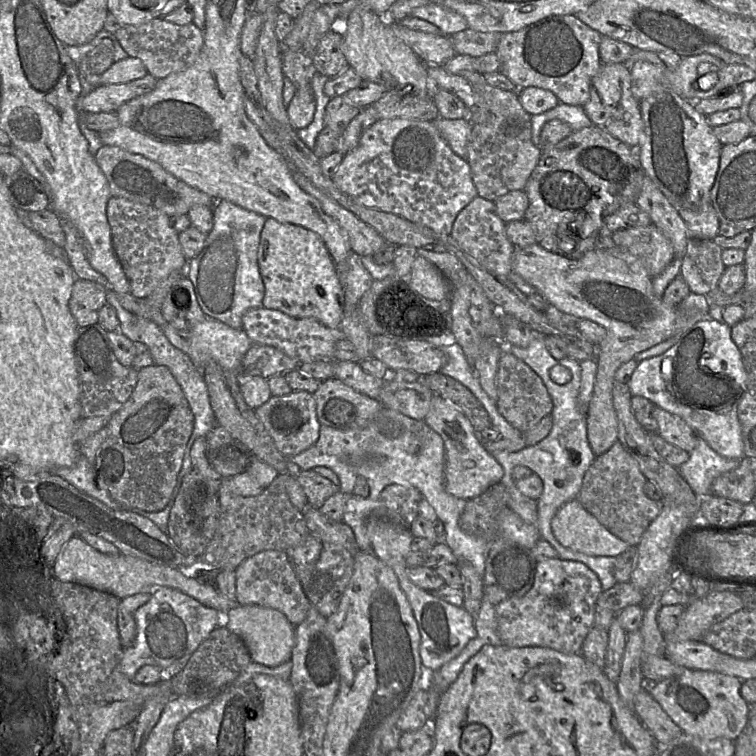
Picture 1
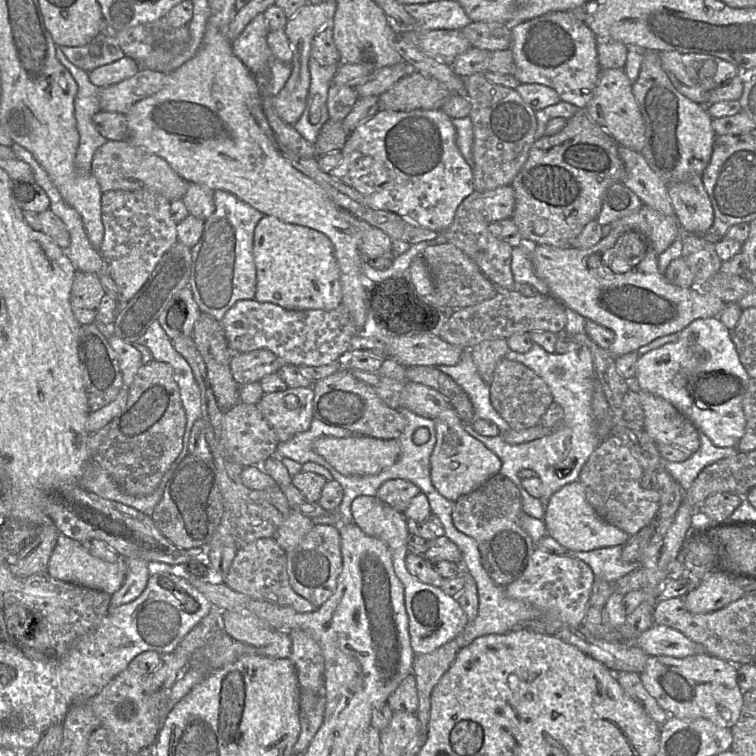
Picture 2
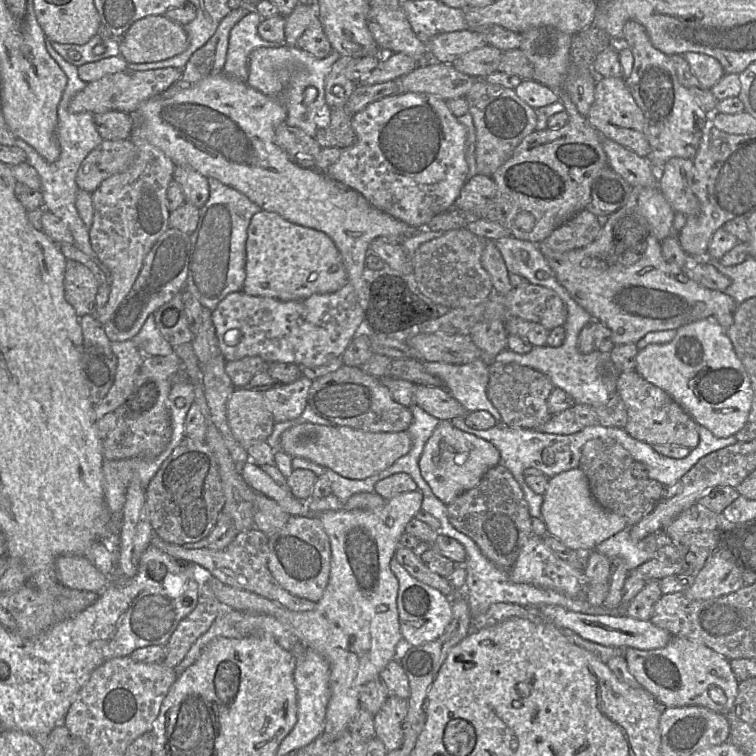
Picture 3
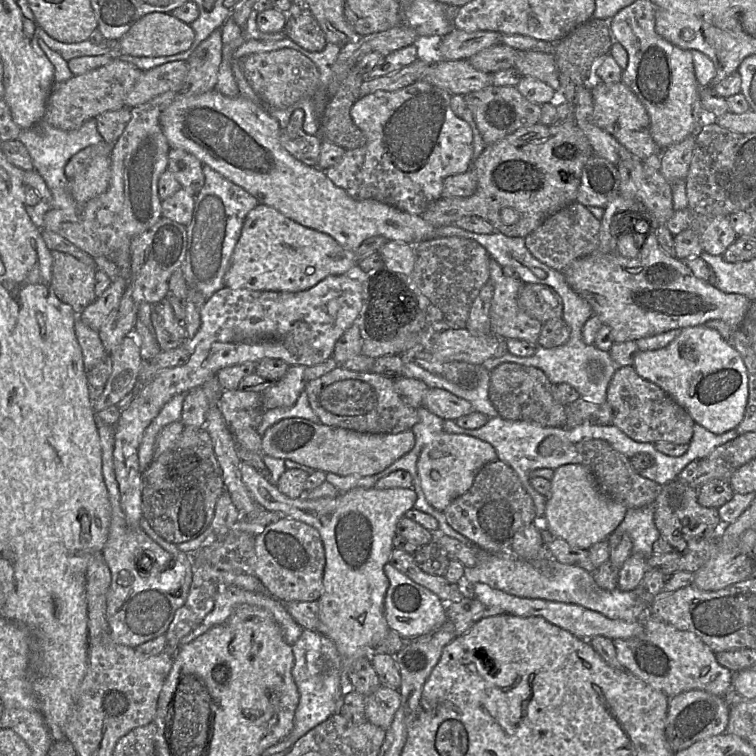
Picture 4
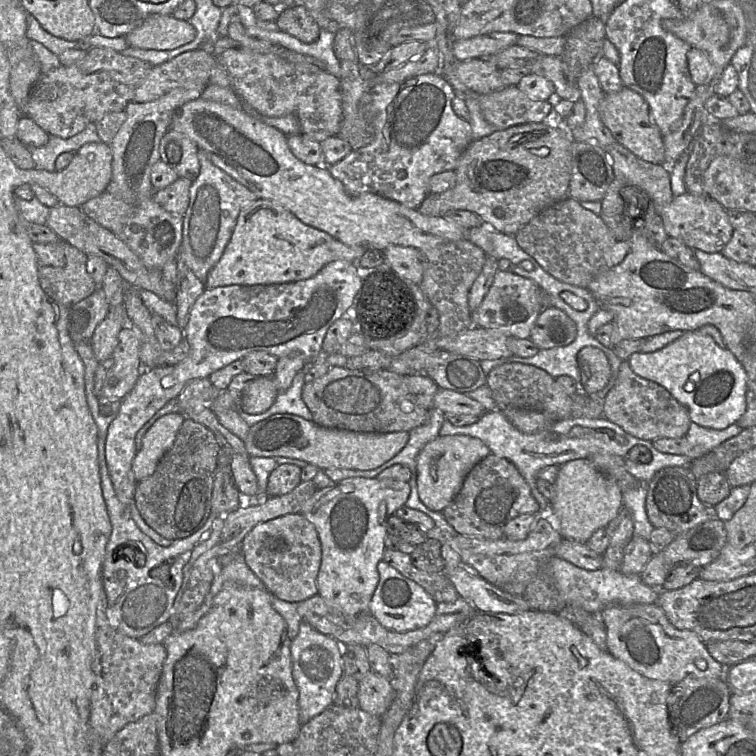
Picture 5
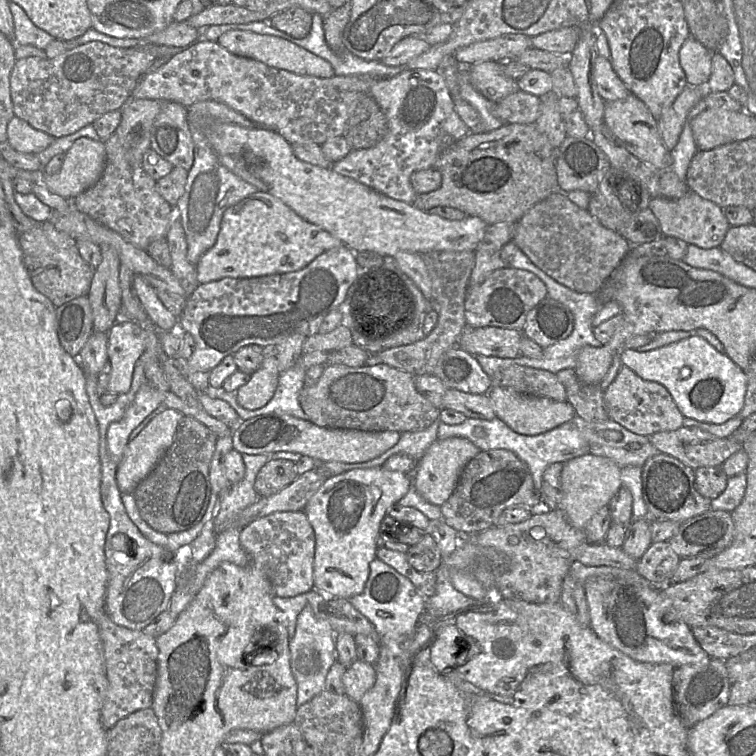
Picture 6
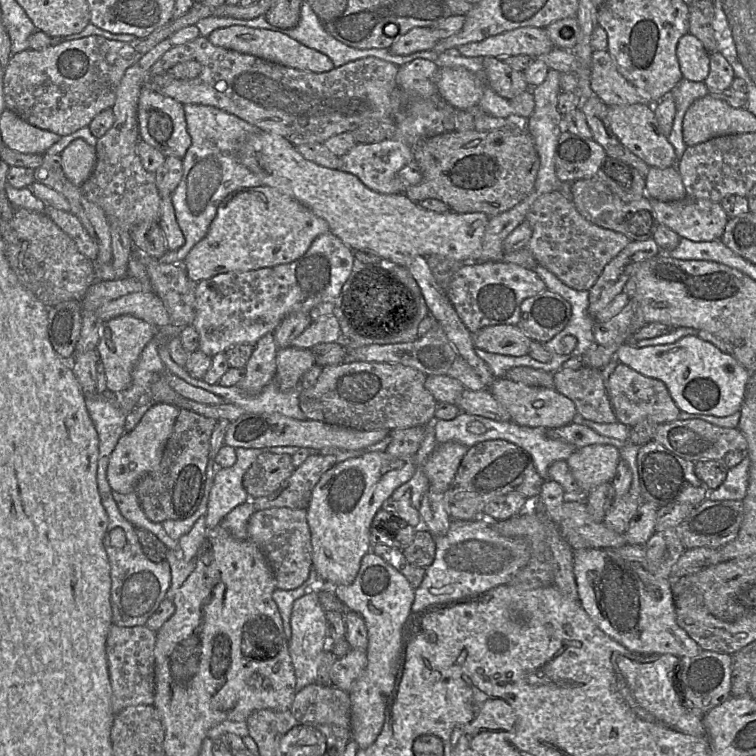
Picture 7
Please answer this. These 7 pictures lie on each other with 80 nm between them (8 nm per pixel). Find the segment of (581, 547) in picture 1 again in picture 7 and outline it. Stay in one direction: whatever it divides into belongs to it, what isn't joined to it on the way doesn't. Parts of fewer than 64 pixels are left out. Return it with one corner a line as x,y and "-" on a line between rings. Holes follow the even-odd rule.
610,444
577,448
566,460
584,495
595,487
612,482
620,461
619,450

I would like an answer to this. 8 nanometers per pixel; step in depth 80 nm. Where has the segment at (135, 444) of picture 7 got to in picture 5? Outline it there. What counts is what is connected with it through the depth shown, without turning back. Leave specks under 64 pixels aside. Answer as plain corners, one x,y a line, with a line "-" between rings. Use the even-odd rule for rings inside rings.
180,411
158,418
142,438
132,463
137,482
151,475
163,455
171,448
185,415

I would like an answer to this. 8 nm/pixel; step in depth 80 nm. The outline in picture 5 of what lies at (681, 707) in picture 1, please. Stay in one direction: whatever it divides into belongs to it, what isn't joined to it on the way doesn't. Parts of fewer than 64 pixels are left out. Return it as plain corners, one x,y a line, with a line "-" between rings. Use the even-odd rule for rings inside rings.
656,603
611,605
604,608
598,616
605,627
607,651
649,679
664,681
673,686
688,676
723,678
726,676
726,668
730,668
724,667
710,655
706,644
696,633
674,627

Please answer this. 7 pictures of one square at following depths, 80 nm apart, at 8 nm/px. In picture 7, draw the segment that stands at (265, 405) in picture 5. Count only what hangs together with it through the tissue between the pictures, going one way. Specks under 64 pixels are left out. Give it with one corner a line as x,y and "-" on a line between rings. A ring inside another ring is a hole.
268,333
256,342
245,366
245,376
237,384
245,394
258,395
274,380
278,349
274,333

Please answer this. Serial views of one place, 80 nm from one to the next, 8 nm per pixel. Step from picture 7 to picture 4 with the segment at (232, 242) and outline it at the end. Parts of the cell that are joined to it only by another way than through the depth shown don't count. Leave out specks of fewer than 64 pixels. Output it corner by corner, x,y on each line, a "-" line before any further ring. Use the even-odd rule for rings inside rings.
259,203
245,218
224,276
224,287
276,292
308,290
330,275
350,274
358,270
358,263
386,242
386,238
374,236
366,239
356,250
349,251
330,235
305,227
273,207

